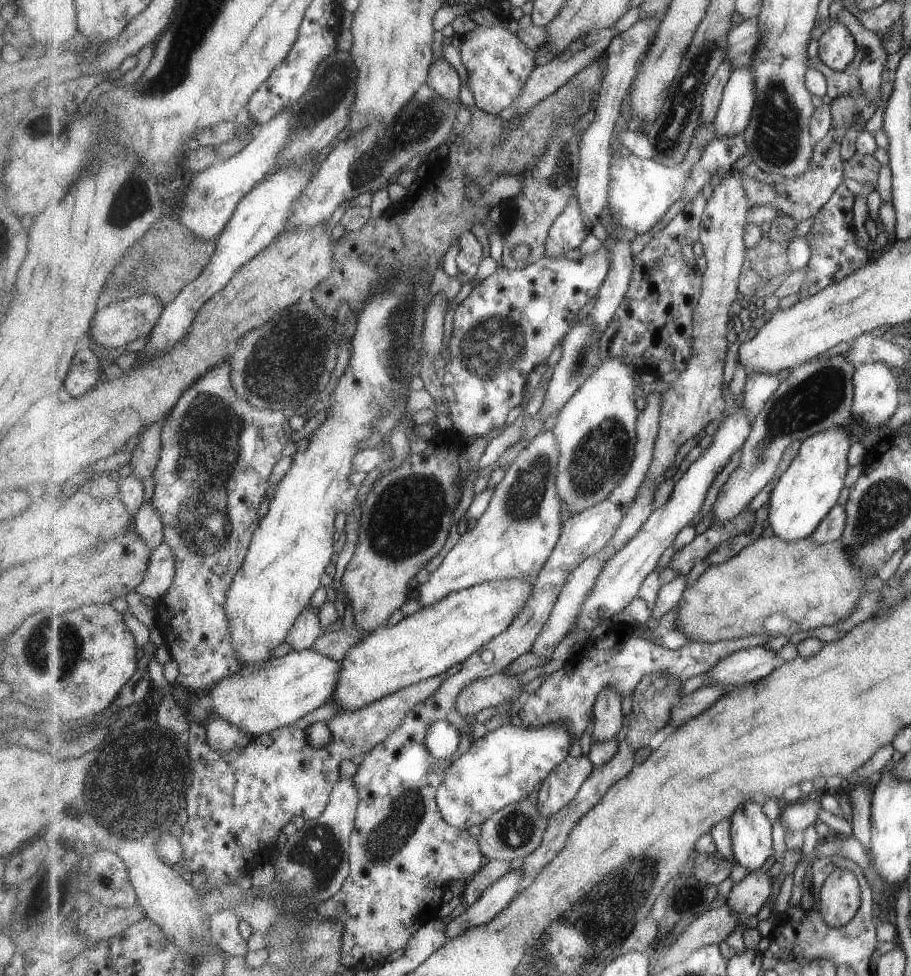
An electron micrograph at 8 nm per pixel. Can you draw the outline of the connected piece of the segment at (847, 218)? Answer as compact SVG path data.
M841 184L831 196L831 200L814 217L813 225L806 234L813 246L813 250L811 250L813 254L809 260L807 278L797 294L799 301L805 300L809 296L815 296L817 292L823 292L825 288L837 284L839 280L843 280L849 274L853 274L857 268L867 264L867 260L865 260L867 250L859 250L855 246L855 238L853 238L853 200L853 192Z

